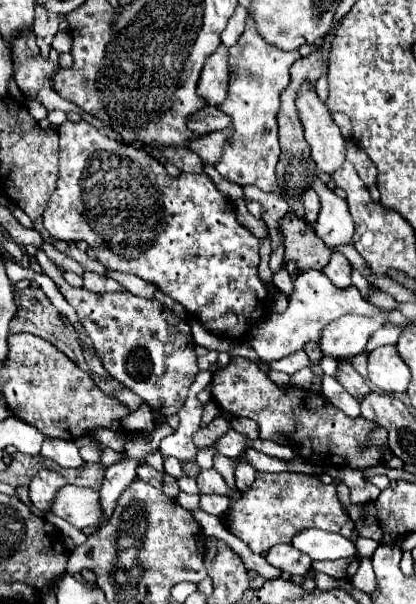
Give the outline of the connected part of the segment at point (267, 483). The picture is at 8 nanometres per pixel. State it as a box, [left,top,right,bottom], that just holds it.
[227,473,353,555]

